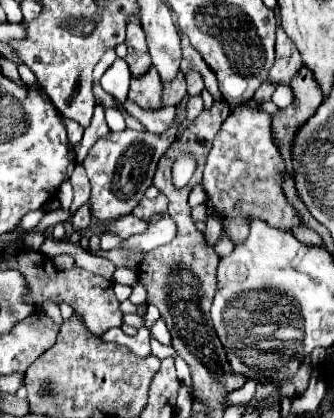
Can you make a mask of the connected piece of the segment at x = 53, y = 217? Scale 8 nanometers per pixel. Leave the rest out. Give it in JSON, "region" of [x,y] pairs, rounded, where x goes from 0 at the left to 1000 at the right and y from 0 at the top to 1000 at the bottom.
{"region":[[[159,502],[159,507],[135,507],[135,517],[123,522],[123,531],[117,531],[117,541],[105,545],[105,550],[117,550],[117,555],[135,555],[153,536],[165,541],[171,531],[183,531],[183,526],[201,526],[213,512],[207,507],[189,507],[189,502]]]}

